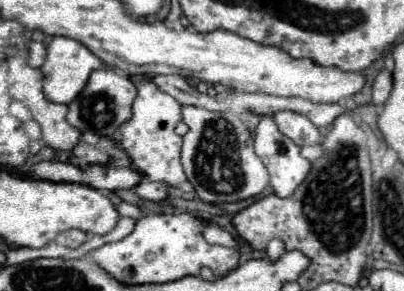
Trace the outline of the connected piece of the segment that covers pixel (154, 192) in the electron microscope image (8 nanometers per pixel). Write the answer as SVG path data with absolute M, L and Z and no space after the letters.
M143 179L139 185L133 187L133 191L147 201L163 201L167 197L167 185L165 183L151 183Z

